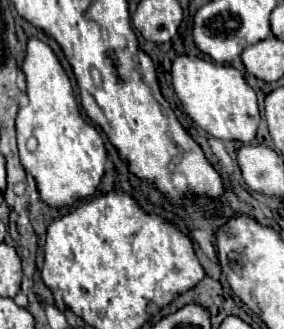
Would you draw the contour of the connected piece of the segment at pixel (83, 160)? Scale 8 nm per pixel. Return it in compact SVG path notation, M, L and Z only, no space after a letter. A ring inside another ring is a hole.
M28 39L28 49L26 49L26 59L24 59L22 71L26 75L26 85L28 85L28 89L26 89L28 103L26 103L26 107L22 107L18 111L16 135L18 135L20 163L22 163L24 171L36 179L40 199L50 207L60 209L60 207L74 205L80 199L92 197L104 177L106 147L104 147L102 135L88 121L82 119L70 79L46 43L42 43L38 39Z

